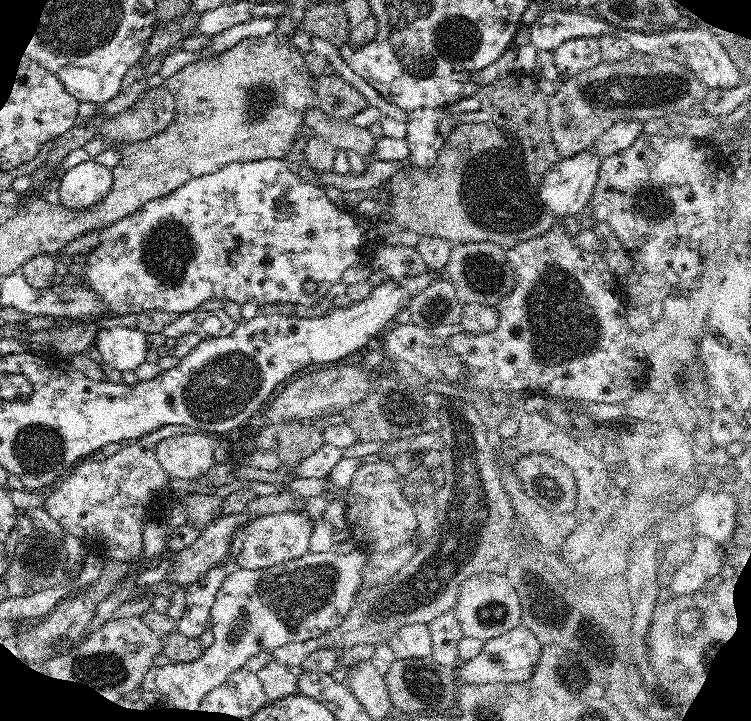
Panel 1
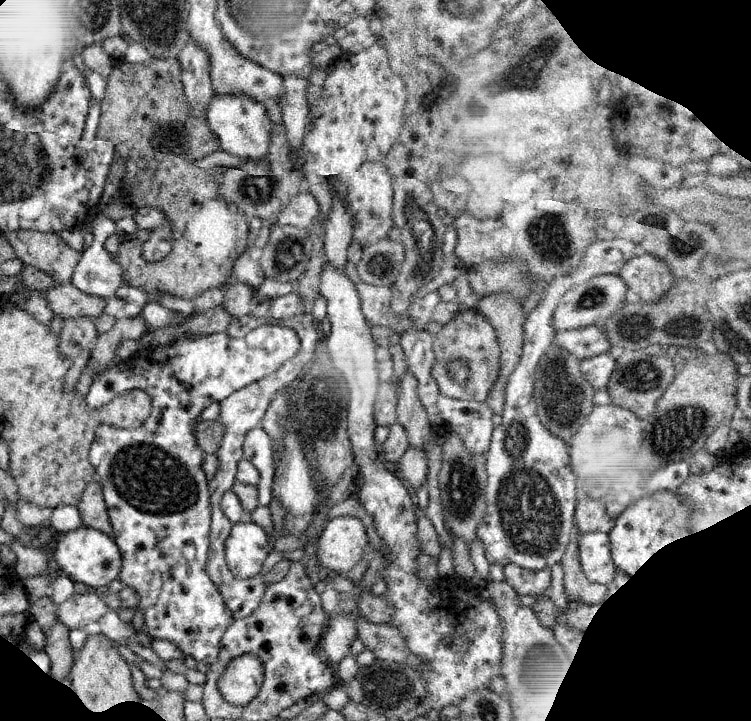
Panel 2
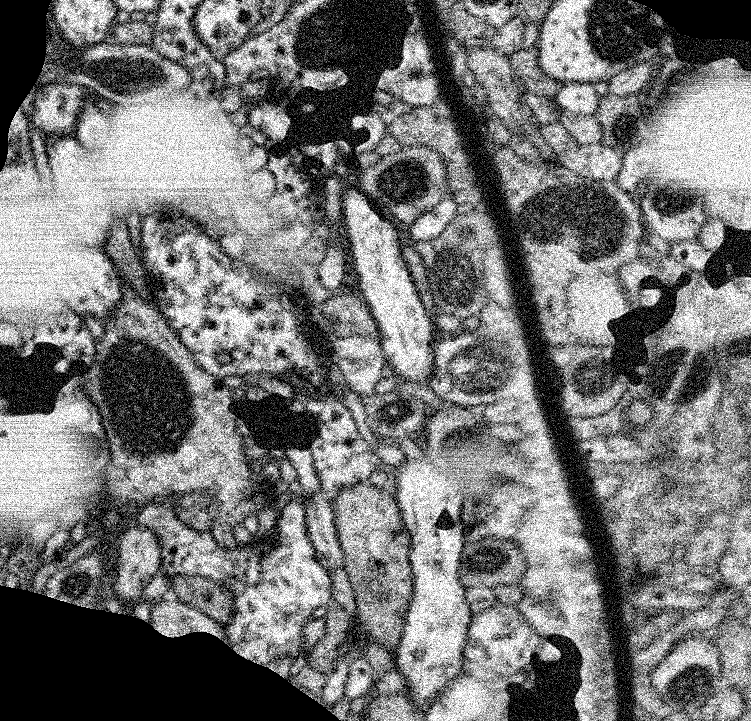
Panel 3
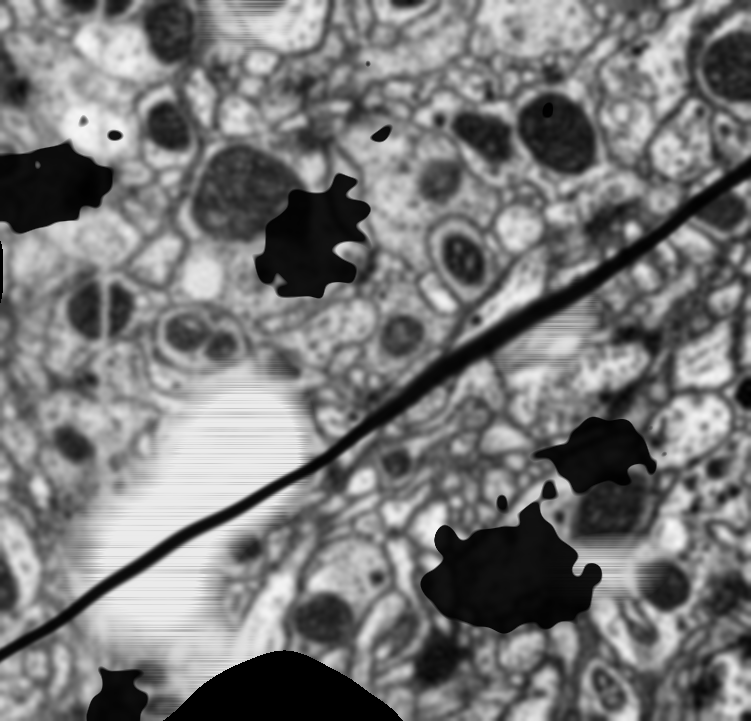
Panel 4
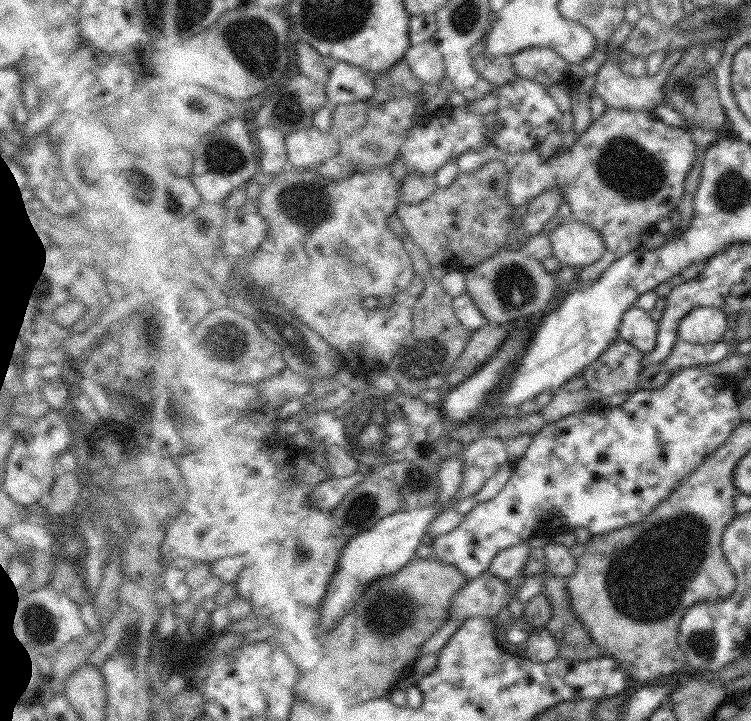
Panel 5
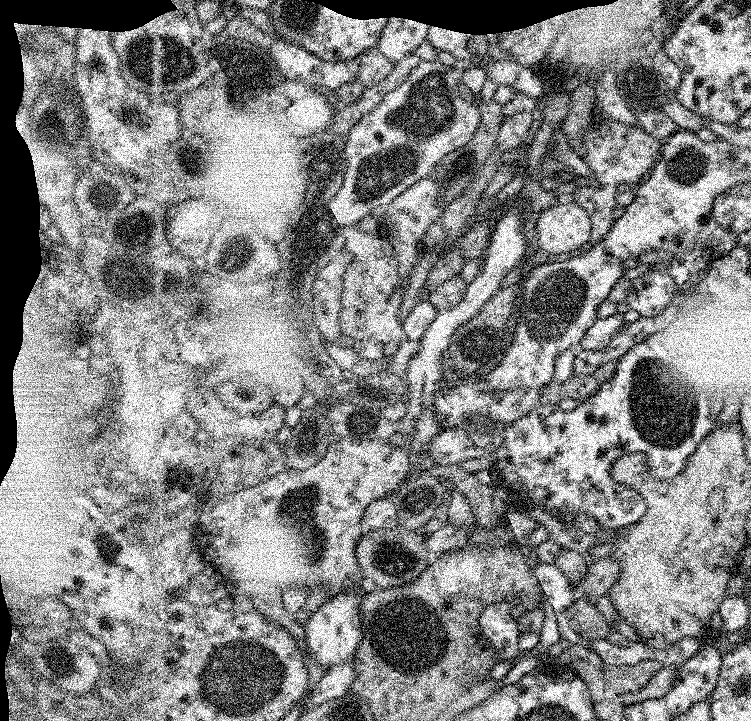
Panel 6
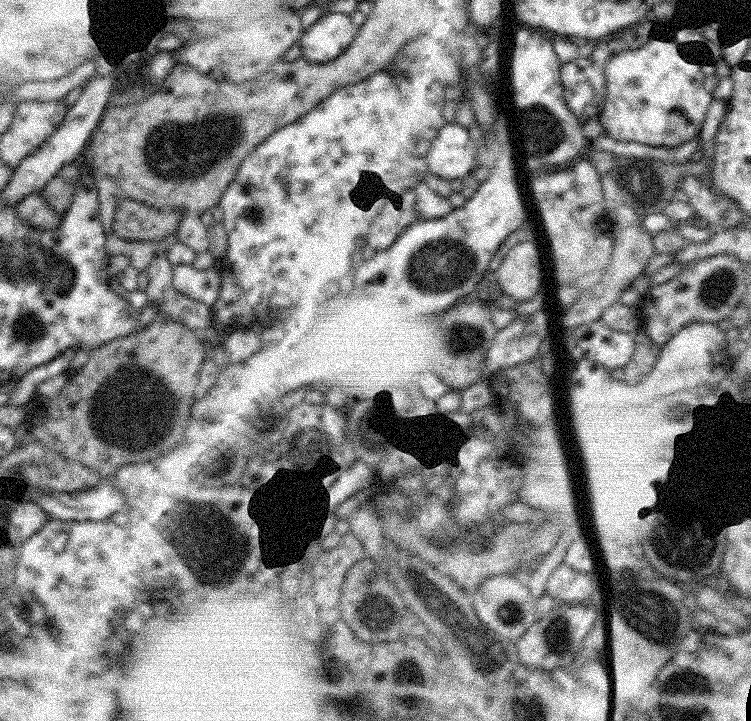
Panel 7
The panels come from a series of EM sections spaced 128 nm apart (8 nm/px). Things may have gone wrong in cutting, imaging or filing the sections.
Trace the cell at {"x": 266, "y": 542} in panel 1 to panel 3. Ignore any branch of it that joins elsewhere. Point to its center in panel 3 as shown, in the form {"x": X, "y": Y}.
{"x": 337, "y": 42}

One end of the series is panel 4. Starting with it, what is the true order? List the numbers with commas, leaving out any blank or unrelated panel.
4, 3, 5, 7, 1, 6, 2

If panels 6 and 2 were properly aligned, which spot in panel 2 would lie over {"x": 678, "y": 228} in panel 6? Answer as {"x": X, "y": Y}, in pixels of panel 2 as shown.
{"x": 266, "y": 618}

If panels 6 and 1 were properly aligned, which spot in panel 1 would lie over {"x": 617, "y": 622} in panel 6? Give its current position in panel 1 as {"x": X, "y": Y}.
{"x": 306, "y": 76}

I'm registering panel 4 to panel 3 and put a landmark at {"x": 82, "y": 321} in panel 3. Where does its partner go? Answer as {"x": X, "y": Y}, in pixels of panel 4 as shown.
{"x": 692, "y": 453}

